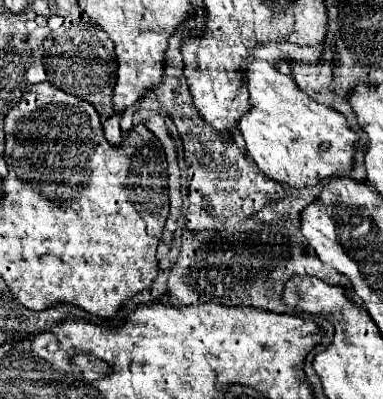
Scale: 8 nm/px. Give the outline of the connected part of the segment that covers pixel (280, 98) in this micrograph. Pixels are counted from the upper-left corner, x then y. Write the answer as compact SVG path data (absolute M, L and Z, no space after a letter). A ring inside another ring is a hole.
M267 61L249 64L245 75L253 107L239 121L239 131L245 139L249 157L269 179L291 187L307 187L353 169L359 137L339 111L315 103L291 77L279 73Z

